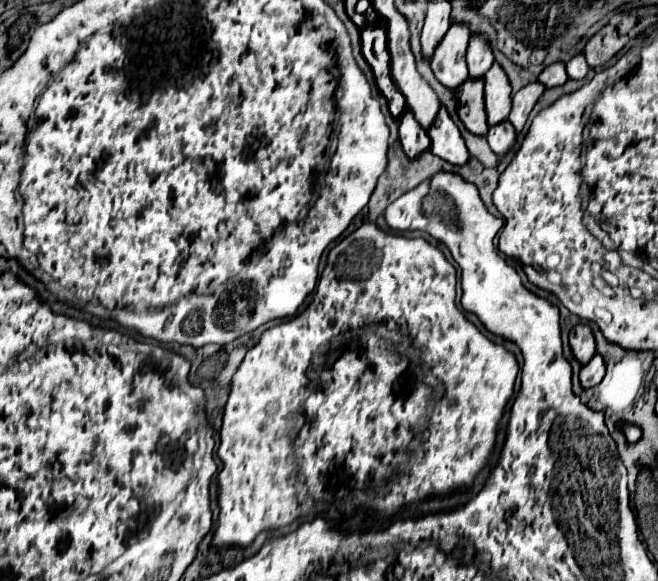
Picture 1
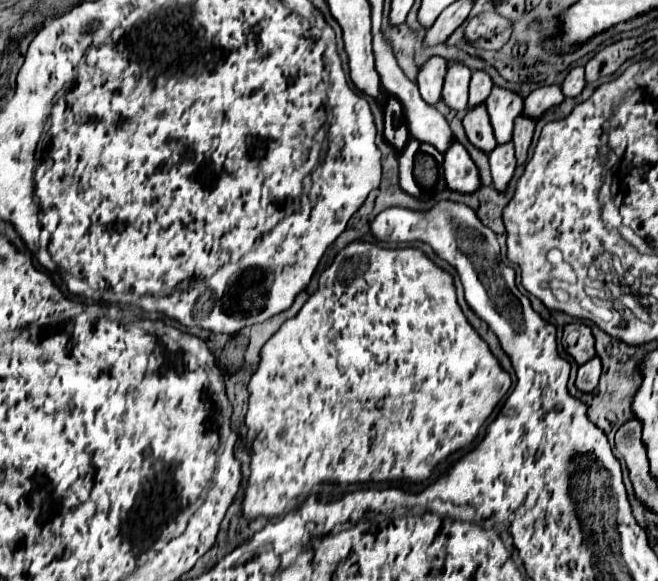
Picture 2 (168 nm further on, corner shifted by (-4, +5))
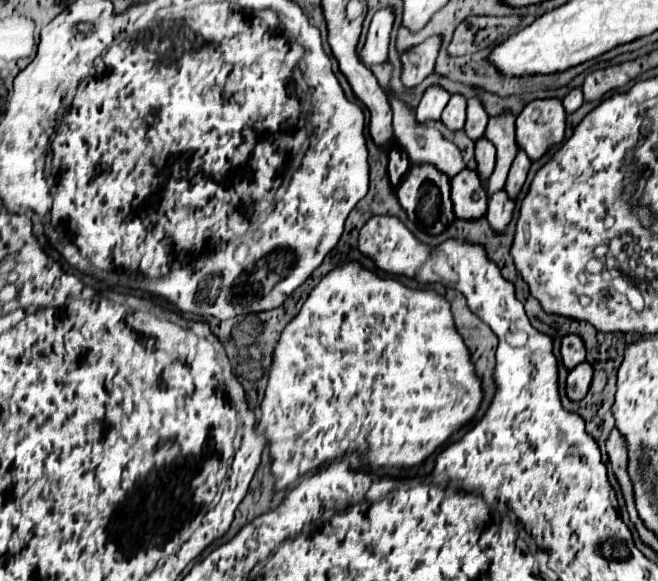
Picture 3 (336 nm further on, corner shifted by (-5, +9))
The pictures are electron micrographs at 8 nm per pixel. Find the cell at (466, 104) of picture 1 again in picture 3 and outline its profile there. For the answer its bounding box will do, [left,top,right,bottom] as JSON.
[476,138,496,184]

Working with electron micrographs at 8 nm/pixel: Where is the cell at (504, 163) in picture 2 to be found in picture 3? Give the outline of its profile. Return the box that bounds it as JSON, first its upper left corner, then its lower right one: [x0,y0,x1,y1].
[486,190,514,234]

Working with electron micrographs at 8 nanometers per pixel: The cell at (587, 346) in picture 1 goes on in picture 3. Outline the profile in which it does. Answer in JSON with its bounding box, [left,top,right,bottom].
[562,336,586,370]

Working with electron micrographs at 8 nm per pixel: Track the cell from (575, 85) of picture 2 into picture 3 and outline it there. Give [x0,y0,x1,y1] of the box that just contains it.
[562,88,582,114]

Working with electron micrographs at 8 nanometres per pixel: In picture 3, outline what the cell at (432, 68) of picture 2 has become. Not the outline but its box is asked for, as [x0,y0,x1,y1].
[416,86,450,124]

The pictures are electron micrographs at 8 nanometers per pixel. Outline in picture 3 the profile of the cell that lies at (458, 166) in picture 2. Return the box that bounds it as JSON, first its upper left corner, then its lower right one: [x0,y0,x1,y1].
[450,170,488,220]

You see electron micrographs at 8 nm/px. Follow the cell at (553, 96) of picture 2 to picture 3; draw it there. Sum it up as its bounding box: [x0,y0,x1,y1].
[516,98,566,162]

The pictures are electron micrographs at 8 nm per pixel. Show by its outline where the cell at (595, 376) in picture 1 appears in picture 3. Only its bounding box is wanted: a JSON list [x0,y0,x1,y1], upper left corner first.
[566,362,592,402]

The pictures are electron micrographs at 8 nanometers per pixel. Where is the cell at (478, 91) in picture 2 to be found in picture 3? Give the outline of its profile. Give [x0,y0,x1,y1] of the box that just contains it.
[464,98,488,142]

